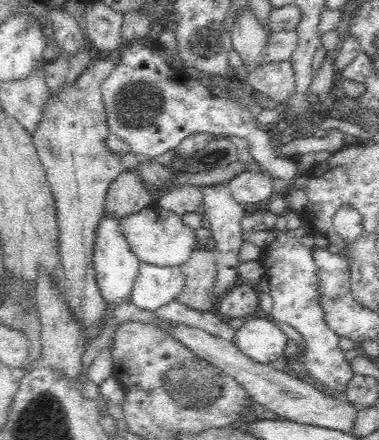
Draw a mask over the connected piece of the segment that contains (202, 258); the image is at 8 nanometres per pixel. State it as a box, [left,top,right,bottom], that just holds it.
[176,246,216,312]

